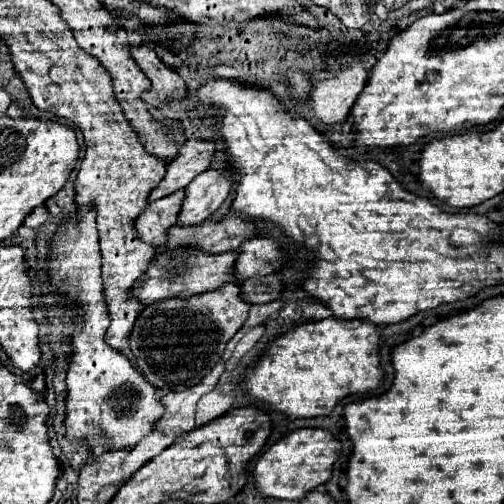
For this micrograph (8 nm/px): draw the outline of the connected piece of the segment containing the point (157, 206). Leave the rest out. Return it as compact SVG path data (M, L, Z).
M181 189L181 191L175 191L167 197L163 197L163 199L149 203L145 207L145 211L135 221L137 237L141 241L155 245L155 247L161 247L165 243L167 229L171 225L175 225L175 221L177 221L177 213L181 209L183 197L185 197L185 193Z

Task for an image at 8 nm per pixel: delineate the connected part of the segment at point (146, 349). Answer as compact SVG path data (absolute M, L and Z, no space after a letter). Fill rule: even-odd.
M227 283L215 291L191 295L185 299L163 299L147 305L129 335L129 347L137 359L139 371L157 389L185 391L197 385L221 359L227 341L245 323L249 303L239 297L239 285Z

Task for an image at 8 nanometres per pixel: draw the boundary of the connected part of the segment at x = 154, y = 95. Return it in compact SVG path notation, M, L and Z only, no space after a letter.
M133 45L131 57L141 67L141 71L151 81L151 89L145 91L145 103L159 107L169 99L183 99L185 97L185 83L177 71L169 69L157 53L147 45Z

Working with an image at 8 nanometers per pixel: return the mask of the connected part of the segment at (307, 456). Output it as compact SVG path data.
M295 429L287 433L275 445L271 445L255 463L253 479L257 493L261 493L263 497L289 501L303 499L305 493L323 485L331 477L331 467L337 459L339 449L341 445L325 429Z

